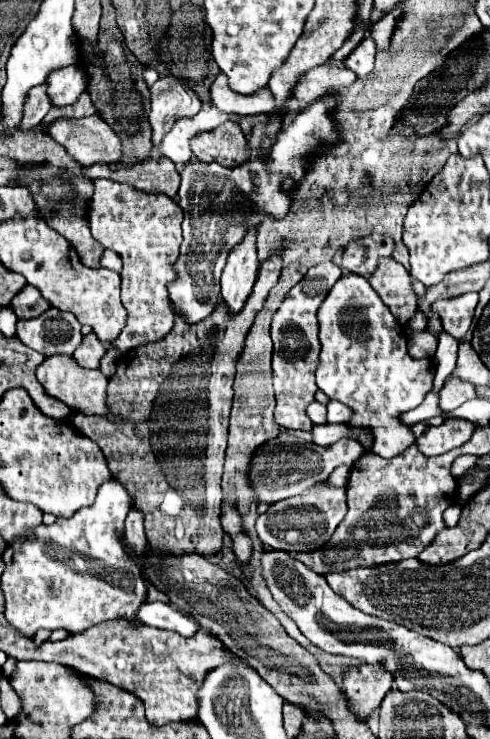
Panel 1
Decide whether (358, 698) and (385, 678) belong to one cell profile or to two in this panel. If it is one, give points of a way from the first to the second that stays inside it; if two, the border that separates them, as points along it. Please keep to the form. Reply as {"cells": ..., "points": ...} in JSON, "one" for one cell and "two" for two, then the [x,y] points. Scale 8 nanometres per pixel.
{"cells":"one","points":[[371,685]]}

